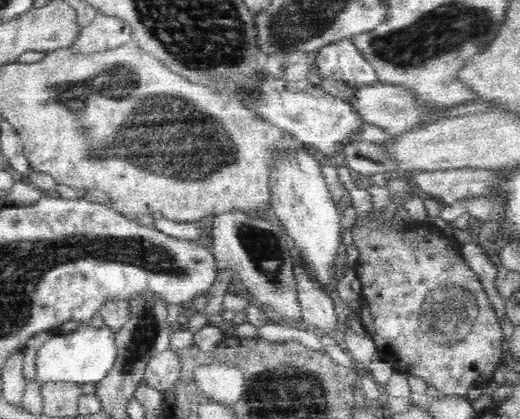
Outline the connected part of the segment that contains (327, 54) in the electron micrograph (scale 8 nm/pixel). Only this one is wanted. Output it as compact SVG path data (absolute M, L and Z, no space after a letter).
M352 36L323 45L315 52L320 79L338 81L360 90L379 83L378 75L356 46Z

